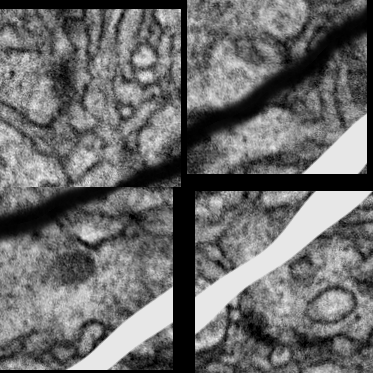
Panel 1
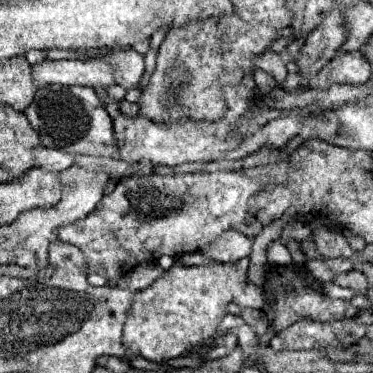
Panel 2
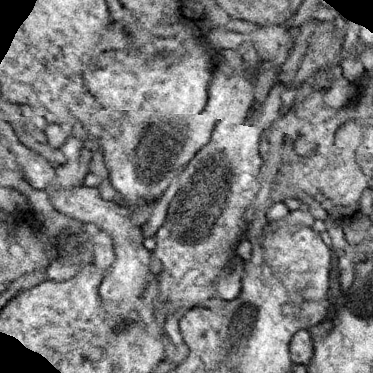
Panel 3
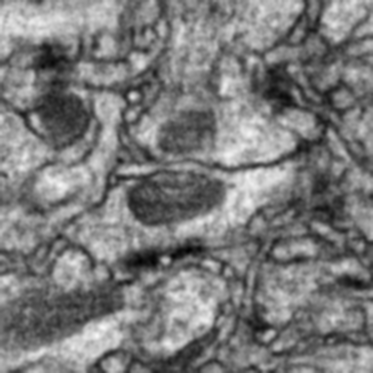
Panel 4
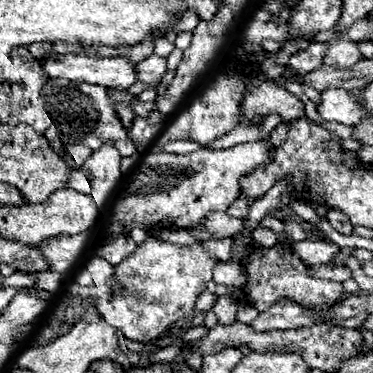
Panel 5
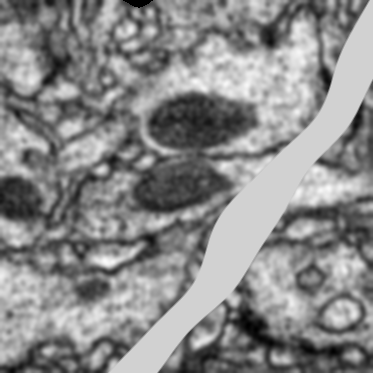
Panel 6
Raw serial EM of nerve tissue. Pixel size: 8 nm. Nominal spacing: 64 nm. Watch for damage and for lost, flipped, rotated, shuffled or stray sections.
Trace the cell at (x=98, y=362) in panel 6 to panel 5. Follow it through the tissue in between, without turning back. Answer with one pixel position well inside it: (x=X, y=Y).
(x=109, y=372)

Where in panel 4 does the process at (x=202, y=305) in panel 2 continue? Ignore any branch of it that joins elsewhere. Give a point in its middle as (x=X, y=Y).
(x=186, y=304)

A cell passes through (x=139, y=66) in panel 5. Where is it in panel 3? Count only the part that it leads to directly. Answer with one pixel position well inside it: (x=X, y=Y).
(x=71, y=149)

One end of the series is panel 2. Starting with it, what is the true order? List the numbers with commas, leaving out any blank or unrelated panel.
2, 5, 4, 3, 1, 6

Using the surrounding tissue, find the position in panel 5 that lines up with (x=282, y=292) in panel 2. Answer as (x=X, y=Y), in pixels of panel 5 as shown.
(x=266, y=273)

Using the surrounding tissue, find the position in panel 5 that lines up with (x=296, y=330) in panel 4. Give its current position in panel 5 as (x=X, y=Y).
(x=279, y=311)

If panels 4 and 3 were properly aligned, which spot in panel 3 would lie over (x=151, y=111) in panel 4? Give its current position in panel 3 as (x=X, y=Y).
(x=115, y=173)

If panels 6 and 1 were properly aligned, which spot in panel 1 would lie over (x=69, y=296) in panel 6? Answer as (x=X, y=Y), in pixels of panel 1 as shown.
(x=53, y=272)

